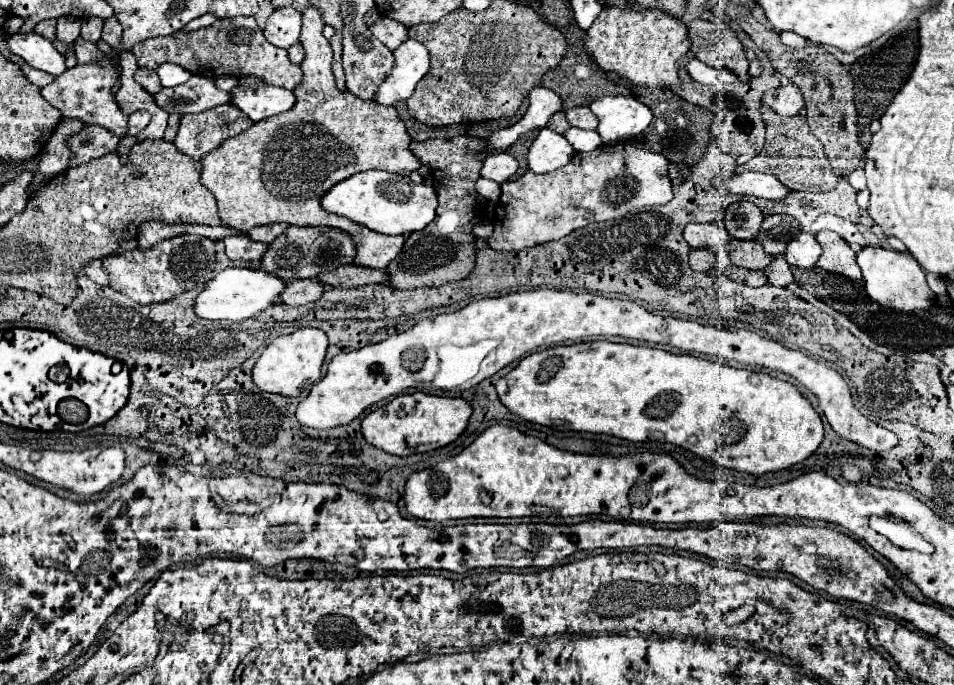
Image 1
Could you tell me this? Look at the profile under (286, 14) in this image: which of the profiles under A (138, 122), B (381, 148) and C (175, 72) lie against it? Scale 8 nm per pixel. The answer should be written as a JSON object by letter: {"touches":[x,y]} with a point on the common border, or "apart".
{"A":"apart","B":{"touches":[301,27]},"C":"apart"}

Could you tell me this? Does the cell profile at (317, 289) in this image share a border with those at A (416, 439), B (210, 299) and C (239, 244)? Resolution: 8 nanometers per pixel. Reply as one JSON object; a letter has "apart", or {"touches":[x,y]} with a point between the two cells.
{"A":"apart","B":{"touches":[281,292]},"C":"apart"}

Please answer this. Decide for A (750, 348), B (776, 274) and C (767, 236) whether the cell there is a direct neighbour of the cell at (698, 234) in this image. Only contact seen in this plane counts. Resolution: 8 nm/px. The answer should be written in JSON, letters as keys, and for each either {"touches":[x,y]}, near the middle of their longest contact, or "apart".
{"A":"apart","B":"apart","C":"apart"}

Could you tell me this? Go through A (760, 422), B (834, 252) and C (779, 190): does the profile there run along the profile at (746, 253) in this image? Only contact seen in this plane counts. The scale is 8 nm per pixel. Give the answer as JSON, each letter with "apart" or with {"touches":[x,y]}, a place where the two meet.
{"A":"apart","B":"apart","C":"apart"}

